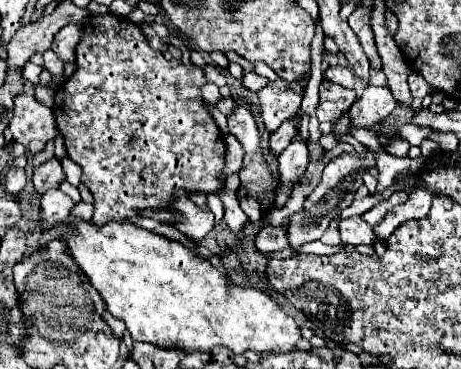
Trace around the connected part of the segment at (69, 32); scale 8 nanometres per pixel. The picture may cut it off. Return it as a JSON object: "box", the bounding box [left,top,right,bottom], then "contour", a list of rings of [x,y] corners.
{"box":[51,23,83,61],"contour":[[[69,23],[55,35],[51,49],[61,57],[61,61],[73,61],[75,59],[75,45],[81,35],[83,35],[83,29],[79,29],[79,25]]]}

